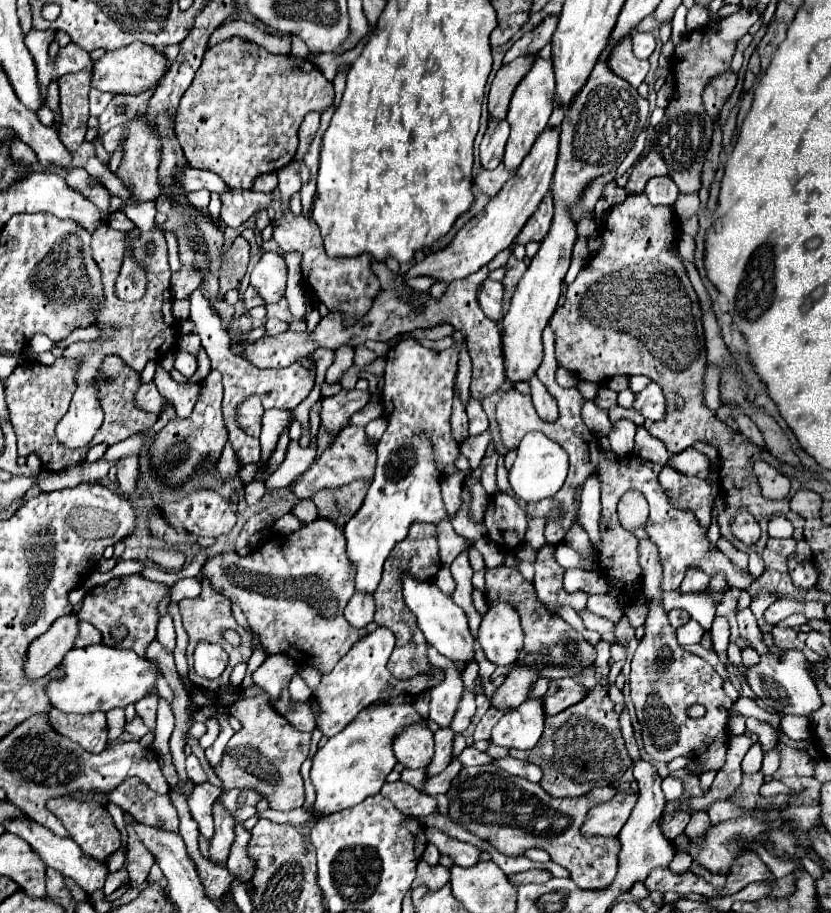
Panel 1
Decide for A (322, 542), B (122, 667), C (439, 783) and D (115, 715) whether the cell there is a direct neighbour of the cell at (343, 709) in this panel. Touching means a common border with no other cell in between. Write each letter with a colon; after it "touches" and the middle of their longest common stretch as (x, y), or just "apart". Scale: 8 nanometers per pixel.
A: touches (345, 654)
B: apart
C: apart
D: apart

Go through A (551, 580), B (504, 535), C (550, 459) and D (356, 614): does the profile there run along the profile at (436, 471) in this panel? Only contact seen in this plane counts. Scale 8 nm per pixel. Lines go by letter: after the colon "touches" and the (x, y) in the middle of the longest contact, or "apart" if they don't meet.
A: apart
B: touches (484, 526)
C: apart
D: touches (364, 591)

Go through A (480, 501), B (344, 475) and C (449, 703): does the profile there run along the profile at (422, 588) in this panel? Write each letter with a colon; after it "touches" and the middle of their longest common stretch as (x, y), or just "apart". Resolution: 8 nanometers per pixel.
A: apart
B: apart
C: touches (438, 651)

